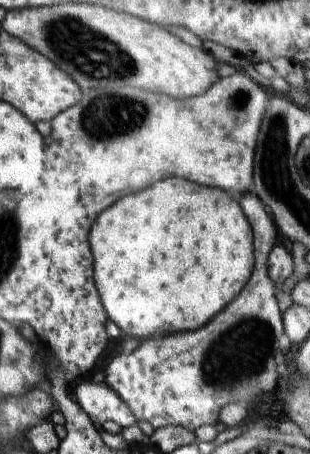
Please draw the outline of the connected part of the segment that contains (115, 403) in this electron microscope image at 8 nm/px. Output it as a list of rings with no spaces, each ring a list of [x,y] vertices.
[[[85,380],[77,387],[76,396],[79,405],[90,415],[90,420],[96,425],[102,426],[107,420],[108,422],[112,420],[123,429],[138,422],[130,406],[104,382],[94,385]]]

